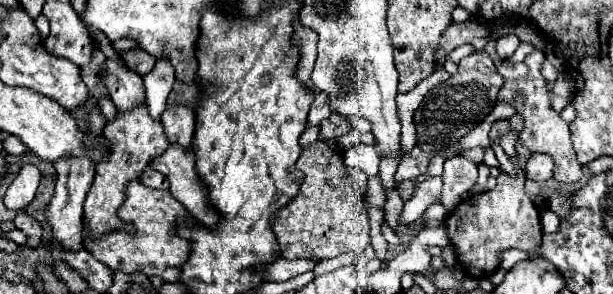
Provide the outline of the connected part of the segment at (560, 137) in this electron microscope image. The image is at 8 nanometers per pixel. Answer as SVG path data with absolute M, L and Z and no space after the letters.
M534 50L532 54L526 56L526 66L528 66L528 78L526 80L518 80L518 82L504 82L502 90L500 90L500 98L510 102L516 112L520 116L524 116L524 130L520 134L516 134L532 152L546 152L554 158L554 178L564 182L564 184L574 184L582 178L582 166L576 160L576 152L572 148L572 140L570 140L570 128L568 124L560 118L560 114L552 108L550 102L550 88L548 82L544 80L544 76L540 74L540 64L546 60L542 50Z

